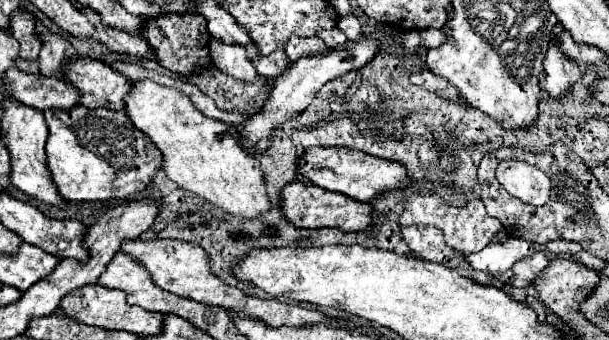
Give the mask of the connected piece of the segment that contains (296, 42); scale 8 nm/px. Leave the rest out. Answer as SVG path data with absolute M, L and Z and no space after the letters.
M317 36L313 37L290 37L290 41L286 43L286 53L292 61L304 57L304 55L312 55L312 53L322 53L326 51L327 45Z

